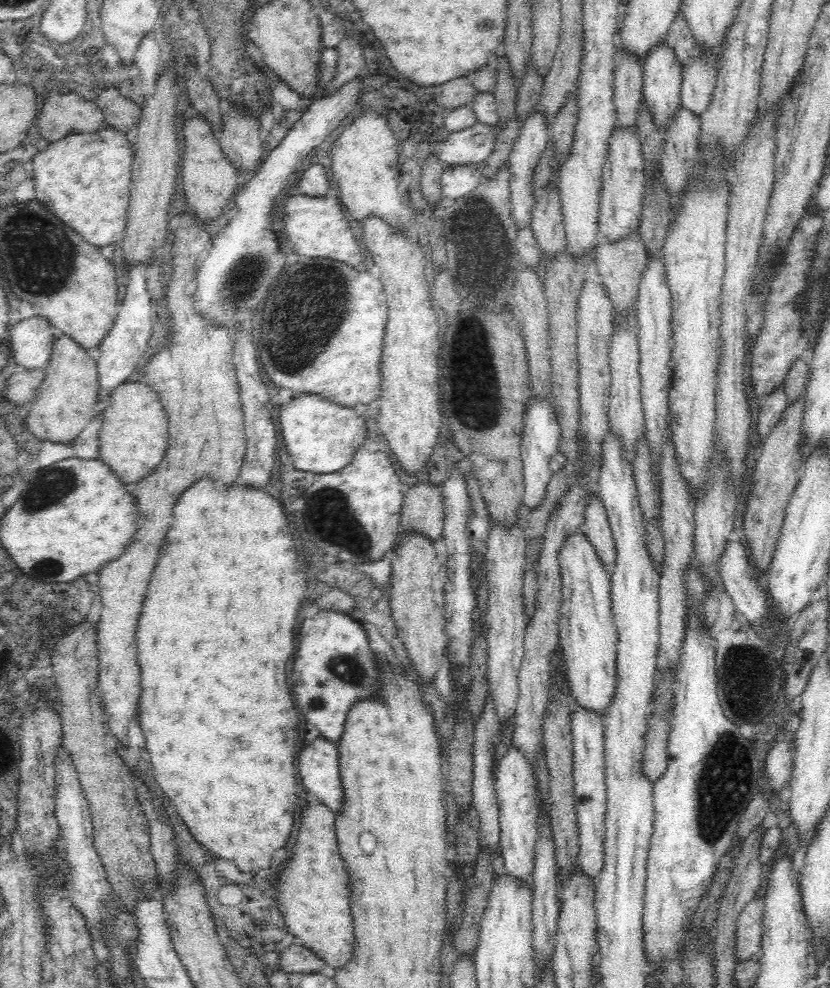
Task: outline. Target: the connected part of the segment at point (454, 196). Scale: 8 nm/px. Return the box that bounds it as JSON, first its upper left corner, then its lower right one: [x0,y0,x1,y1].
[441,164,482,202]

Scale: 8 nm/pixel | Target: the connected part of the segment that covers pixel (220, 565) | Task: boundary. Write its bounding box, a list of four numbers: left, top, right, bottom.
[136,478,312,875]

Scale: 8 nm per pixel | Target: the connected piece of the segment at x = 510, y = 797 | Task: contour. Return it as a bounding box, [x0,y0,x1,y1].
[495,744,537,878]

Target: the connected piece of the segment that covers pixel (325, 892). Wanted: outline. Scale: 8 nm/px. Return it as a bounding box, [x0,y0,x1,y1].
[274,802,354,968]

